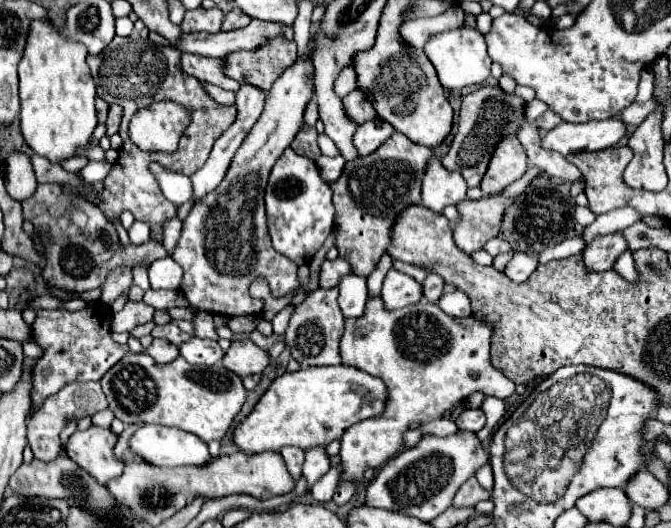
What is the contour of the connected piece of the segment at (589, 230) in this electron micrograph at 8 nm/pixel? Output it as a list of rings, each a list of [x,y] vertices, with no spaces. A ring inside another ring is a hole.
[[[618,208],[618,210],[612,210],[608,214],[604,214],[604,216],[598,216],[590,226],[584,228],[580,238],[588,246],[596,236],[618,232],[622,228],[628,228],[634,222],[636,222],[636,212],[632,212],[632,208]]]

